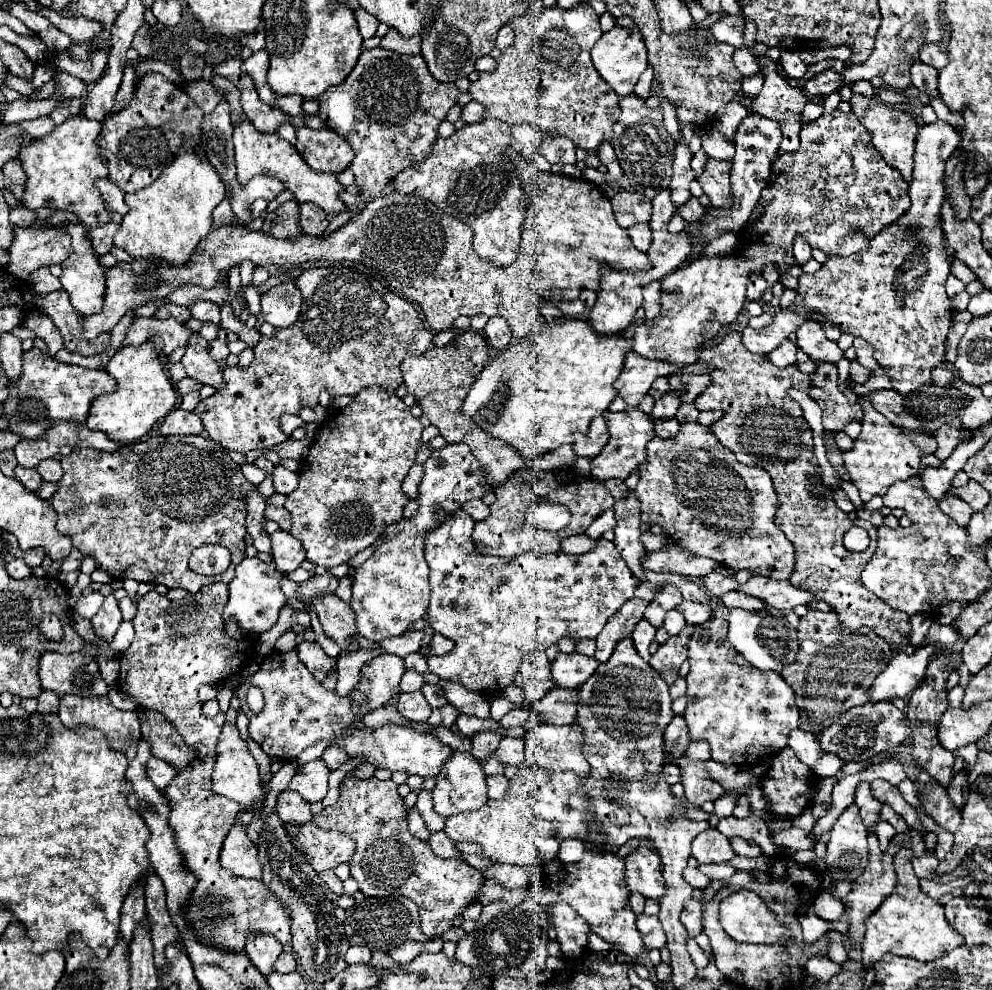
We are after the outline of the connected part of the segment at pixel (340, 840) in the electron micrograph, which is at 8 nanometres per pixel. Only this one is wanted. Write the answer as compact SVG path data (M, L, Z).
M314 823L300 825L294 843L306 849L310 855L310 865L318 873L334 869L340 863L348 863L356 851L354 839L338 831L324 831Z

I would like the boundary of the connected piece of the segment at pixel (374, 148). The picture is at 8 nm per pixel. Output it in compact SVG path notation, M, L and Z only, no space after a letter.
M376 47L362 51L346 81L318 99L318 117L354 149L356 157L350 169L356 177L356 187L362 193L378 195L396 173L432 151L432 143L438 139L438 125L458 95L460 91L454 83L440 83L430 75L422 55L400 55Z

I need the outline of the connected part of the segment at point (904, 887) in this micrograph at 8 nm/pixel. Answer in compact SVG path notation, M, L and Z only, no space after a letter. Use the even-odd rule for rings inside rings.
M900 849L894 857L894 869L896 869L896 887L892 895L886 897L886 901L876 909L876 913L870 915L866 921L866 935L862 941L862 963L864 967L870 967L878 959L882 959L886 953L900 955L900 957L912 957L916 961L928 963L932 959L938 959L952 951L954 947L962 945L964 939L950 927L944 915L944 905L920 889L920 879L914 875L912 869L912 857L914 853L910 849Z

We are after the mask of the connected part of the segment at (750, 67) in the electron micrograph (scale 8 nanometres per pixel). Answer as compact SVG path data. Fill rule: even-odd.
M736 49L736 53L734 53L734 63L736 63L736 67L742 71L744 77L762 71L758 59L756 59L748 49Z

